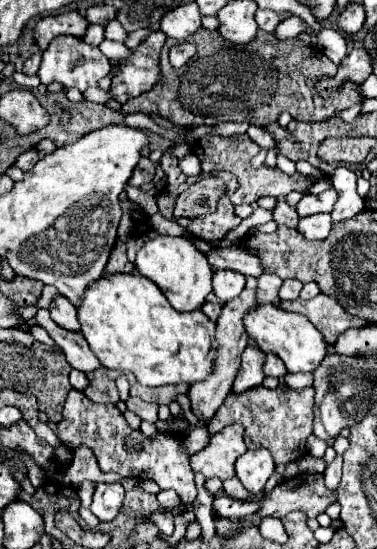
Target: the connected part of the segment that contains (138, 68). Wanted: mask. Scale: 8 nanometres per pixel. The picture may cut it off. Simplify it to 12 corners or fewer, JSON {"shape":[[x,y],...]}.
{"shape":[[150,32],[112,76],[120,104],[160,80],[164,32]]}

